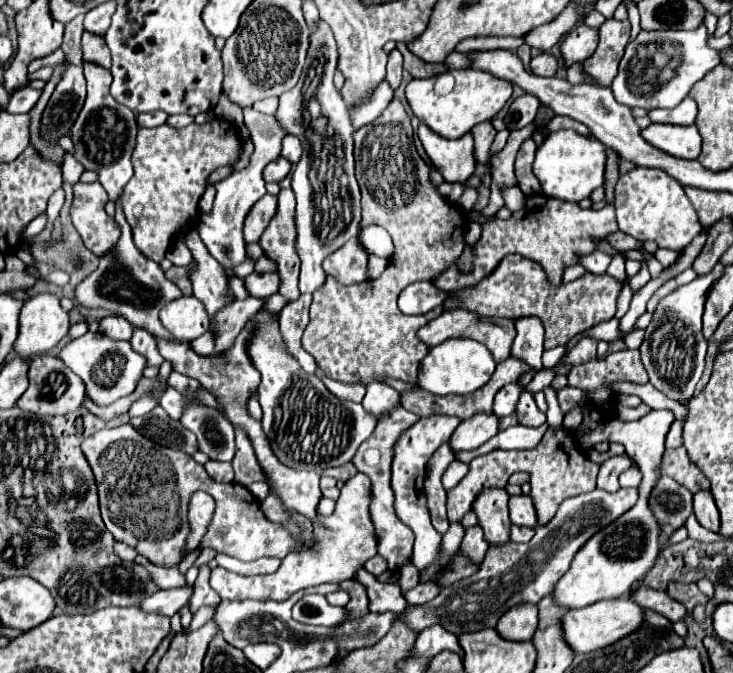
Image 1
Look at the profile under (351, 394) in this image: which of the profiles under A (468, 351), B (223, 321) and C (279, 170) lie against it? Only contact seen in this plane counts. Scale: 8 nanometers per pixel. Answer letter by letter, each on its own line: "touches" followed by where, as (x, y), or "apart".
A: apart
B: apart
C: apart

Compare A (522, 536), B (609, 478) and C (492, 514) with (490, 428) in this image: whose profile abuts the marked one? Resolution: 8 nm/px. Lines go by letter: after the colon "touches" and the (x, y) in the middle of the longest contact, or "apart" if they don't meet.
A: apart
B: apart
C: apart

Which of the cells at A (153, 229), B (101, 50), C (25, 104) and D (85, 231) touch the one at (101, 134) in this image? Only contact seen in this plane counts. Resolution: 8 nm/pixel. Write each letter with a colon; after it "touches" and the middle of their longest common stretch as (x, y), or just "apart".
A: touches (131, 164)
B: touches (96, 64)
C: apart
D: touches (104, 189)

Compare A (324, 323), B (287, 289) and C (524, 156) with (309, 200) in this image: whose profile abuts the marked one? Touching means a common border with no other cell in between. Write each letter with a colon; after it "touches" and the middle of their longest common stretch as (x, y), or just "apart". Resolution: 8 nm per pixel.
A: touches (356, 179)
B: touches (295, 240)
C: apart

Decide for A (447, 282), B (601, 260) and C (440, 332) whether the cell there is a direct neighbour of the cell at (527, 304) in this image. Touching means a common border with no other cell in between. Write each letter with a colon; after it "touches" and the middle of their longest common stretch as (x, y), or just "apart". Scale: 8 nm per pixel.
A: touches (501, 261)
B: touches (596, 273)
C: touches (479, 313)

